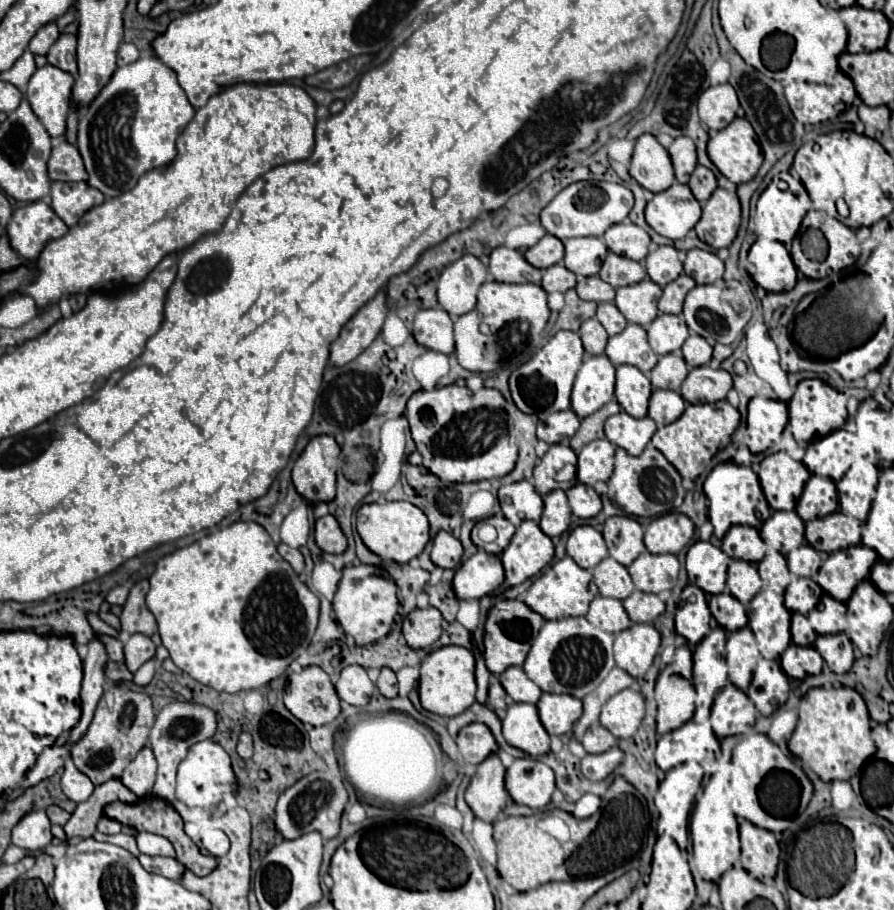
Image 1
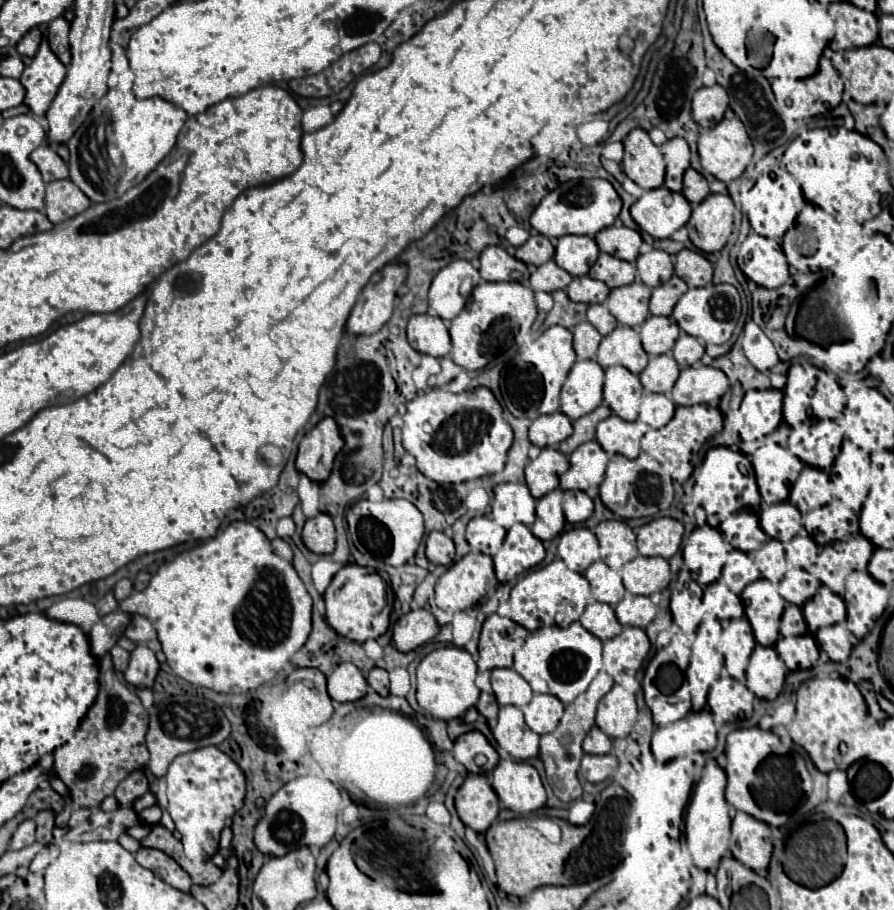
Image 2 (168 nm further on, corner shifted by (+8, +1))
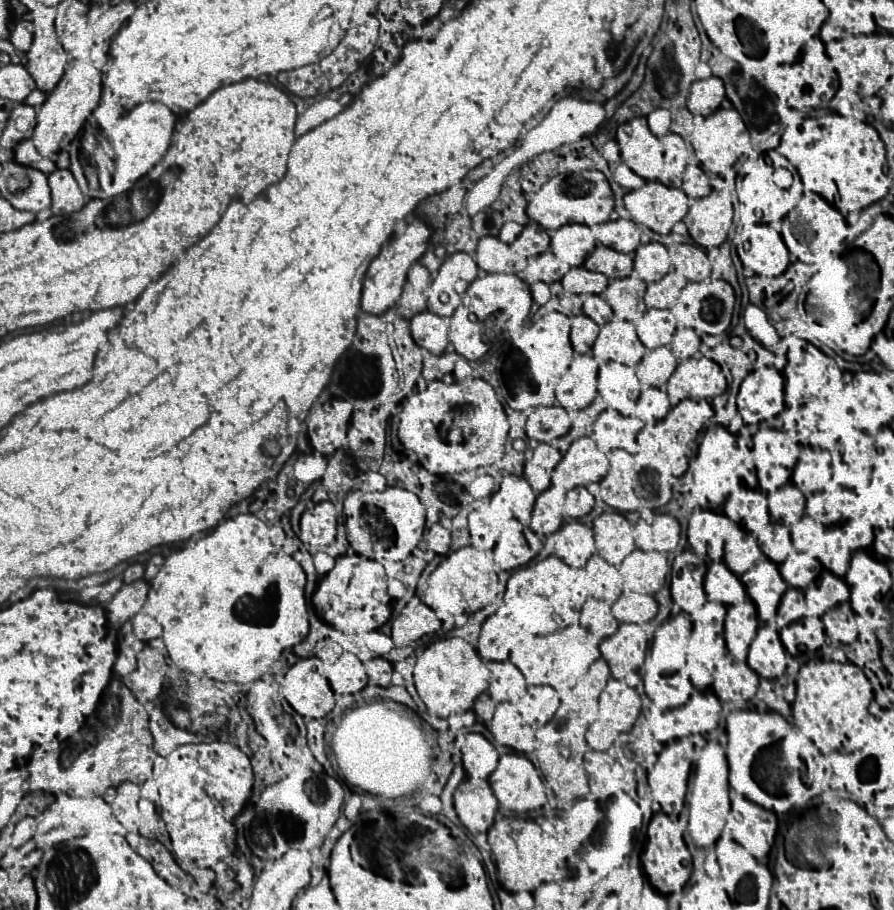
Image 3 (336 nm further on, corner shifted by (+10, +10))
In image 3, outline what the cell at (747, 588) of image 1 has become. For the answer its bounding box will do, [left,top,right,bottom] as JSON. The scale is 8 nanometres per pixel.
[724,530,760,574]

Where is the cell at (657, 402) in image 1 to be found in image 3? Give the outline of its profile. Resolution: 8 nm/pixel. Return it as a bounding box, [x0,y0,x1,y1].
[630,378,670,428]

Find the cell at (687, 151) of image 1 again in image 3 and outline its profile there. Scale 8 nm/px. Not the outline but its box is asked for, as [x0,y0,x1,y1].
[660,132,688,186]

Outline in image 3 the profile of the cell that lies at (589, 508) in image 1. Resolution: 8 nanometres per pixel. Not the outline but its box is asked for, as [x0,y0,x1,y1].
[566,488,594,518]

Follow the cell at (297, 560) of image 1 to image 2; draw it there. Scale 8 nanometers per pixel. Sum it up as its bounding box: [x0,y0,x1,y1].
[272,537,292,561]

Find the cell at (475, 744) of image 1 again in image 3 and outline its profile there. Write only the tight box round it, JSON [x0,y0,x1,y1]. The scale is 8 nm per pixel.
[456,732,498,778]

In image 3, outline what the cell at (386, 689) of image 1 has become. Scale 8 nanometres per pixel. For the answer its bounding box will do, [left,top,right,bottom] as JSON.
[366,658,392,686]

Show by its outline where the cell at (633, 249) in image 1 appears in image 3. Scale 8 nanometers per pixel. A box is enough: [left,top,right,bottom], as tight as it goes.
[592,220,640,252]

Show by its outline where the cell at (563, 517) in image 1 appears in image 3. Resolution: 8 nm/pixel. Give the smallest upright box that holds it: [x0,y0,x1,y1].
[530,486,564,536]

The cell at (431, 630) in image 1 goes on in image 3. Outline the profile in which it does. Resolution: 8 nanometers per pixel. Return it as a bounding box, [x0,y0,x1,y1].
[392,604,440,646]

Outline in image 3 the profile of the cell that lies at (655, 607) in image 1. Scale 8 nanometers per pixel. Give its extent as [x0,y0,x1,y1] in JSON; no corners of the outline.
[612,592,658,624]

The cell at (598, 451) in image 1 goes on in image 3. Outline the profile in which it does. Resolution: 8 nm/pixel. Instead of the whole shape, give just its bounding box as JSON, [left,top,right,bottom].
[552,436,610,488]

